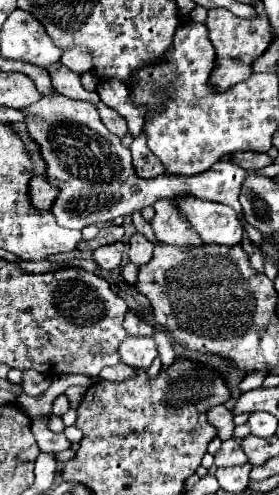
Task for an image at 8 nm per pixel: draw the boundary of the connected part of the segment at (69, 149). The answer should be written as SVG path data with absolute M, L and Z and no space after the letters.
M61 94L43 96L35 106L25 108L25 124L31 138L41 146L43 158L47 162L47 178L61 192L57 196L57 204L53 204L51 212L55 214L61 226L69 228L85 228L89 224L111 222L117 216L127 216L145 206L153 206L161 198L173 198L181 192L191 192L193 196L209 202L227 204L237 212L237 218L255 246L262 246L262 234L243 219L243 210L239 204L239 188L241 178L245 176L243 168L233 166L227 160L219 160L209 170L193 176L183 174L161 174L157 178L139 178L133 162L131 150L121 144L119 136L103 130L101 132L101 154L89 154L89 102L71 100Z

